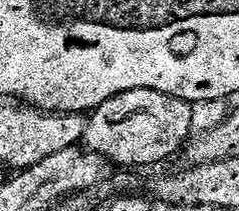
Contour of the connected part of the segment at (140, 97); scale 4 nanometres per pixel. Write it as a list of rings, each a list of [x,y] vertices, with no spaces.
[[[140,88],[139,90],[127,90],[123,94],[111,97],[98,108],[94,108],[88,117],[85,126],[84,147],[96,156],[103,157],[110,165],[121,164],[122,169],[145,168],[148,164],[161,164],[169,160],[177,151],[184,149],[190,143],[189,131],[195,128],[193,123],[194,105],[187,100],[180,100],[174,96],[168,96],[155,90]]]

